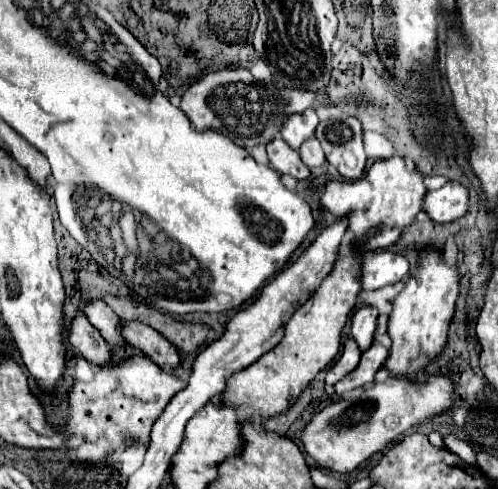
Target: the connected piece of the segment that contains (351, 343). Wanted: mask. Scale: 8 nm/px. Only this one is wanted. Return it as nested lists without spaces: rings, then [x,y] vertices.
[[[347,339],[345,345],[343,345],[343,351],[339,355],[339,359],[333,363],[331,369],[327,369],[325,383],[327,385],[335,385],[339,379],[343,379],[345,375],[349,375],[359,365],[359,359],[361,359],[361,349],[357,347],[355,339]]]

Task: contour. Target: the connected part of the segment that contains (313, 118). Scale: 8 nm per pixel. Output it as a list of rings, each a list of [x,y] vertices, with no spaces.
[[[313,109],[303,111],[303,113],[297,113],[297,115],[289,115],[285,119],[285,123],[281,125],[281,135],[283,135],[283,139],[293,149],[299,149],[301,143],[315,133],[317,123],[319,123],[317,121],[317,113]]]

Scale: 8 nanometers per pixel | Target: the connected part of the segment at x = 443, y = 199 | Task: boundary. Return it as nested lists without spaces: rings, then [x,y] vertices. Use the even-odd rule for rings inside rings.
[[[447,181],[437,191],[427,191],[423,199],[423,211],[437,223],[449,223],[467,213],[469,195],[467,189],[457,181]]]

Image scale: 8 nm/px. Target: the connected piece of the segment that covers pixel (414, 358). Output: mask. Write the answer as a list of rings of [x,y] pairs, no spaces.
[[[425,245],[417,259],[417,269],[405,281],[405,287],[397,295],[393,303],[393,313],[389,317],[387,333],[393,345],[389,349],[385,367],[393,375],[413,379],[417,371],[445,347],[449,319],[453,319],[459,299],[459,281],[461,281],[459,269],[455,265],[449,265],[439,249],[435,249],[433,245]]]

